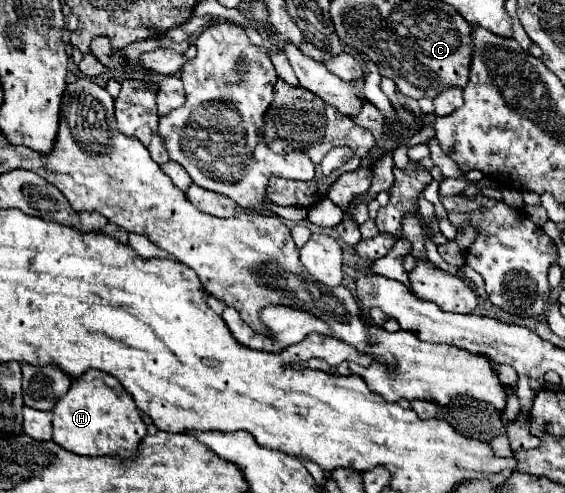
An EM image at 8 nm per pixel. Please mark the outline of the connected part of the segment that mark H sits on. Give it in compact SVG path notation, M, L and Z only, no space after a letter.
M88 369L84 375L76 377L68 393L62 395L52 409L52 439L76 455L136 455L138 443L146 435L146 423L132 395L128 395L124 387L118 387L120 381L96 369Z

